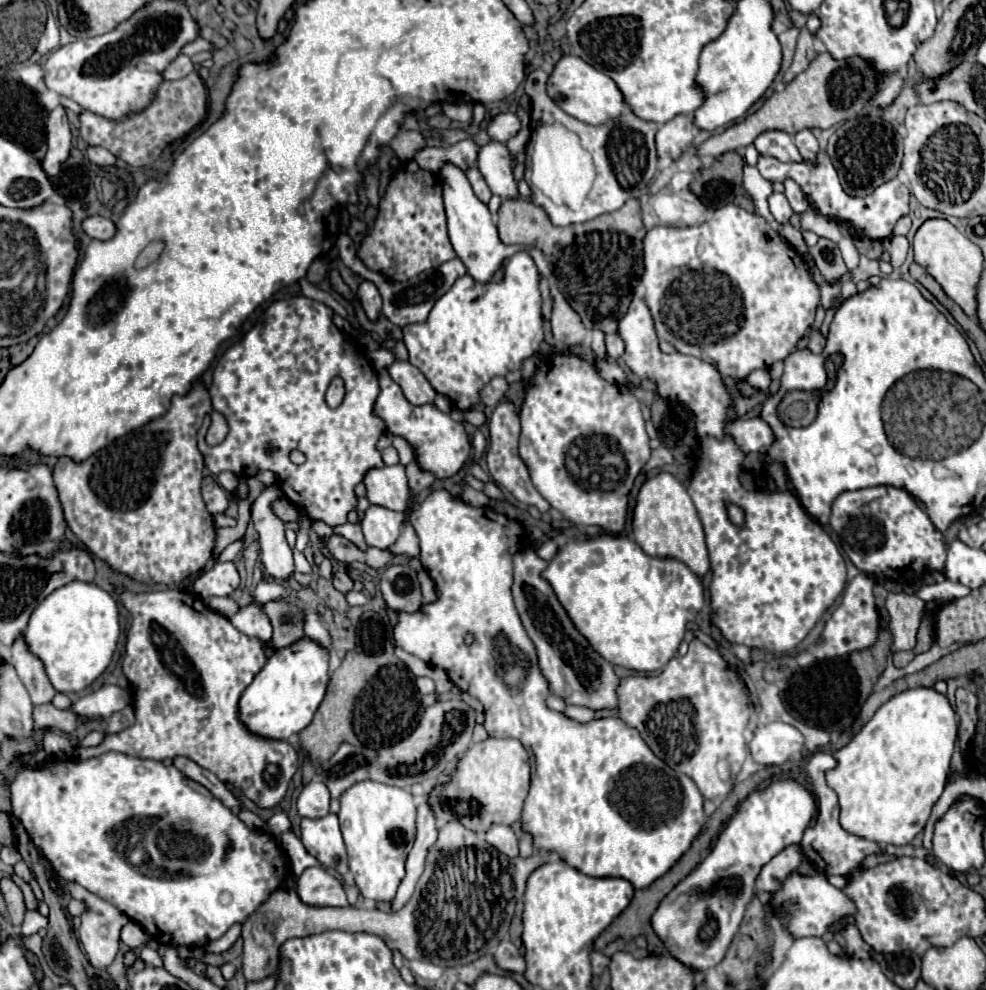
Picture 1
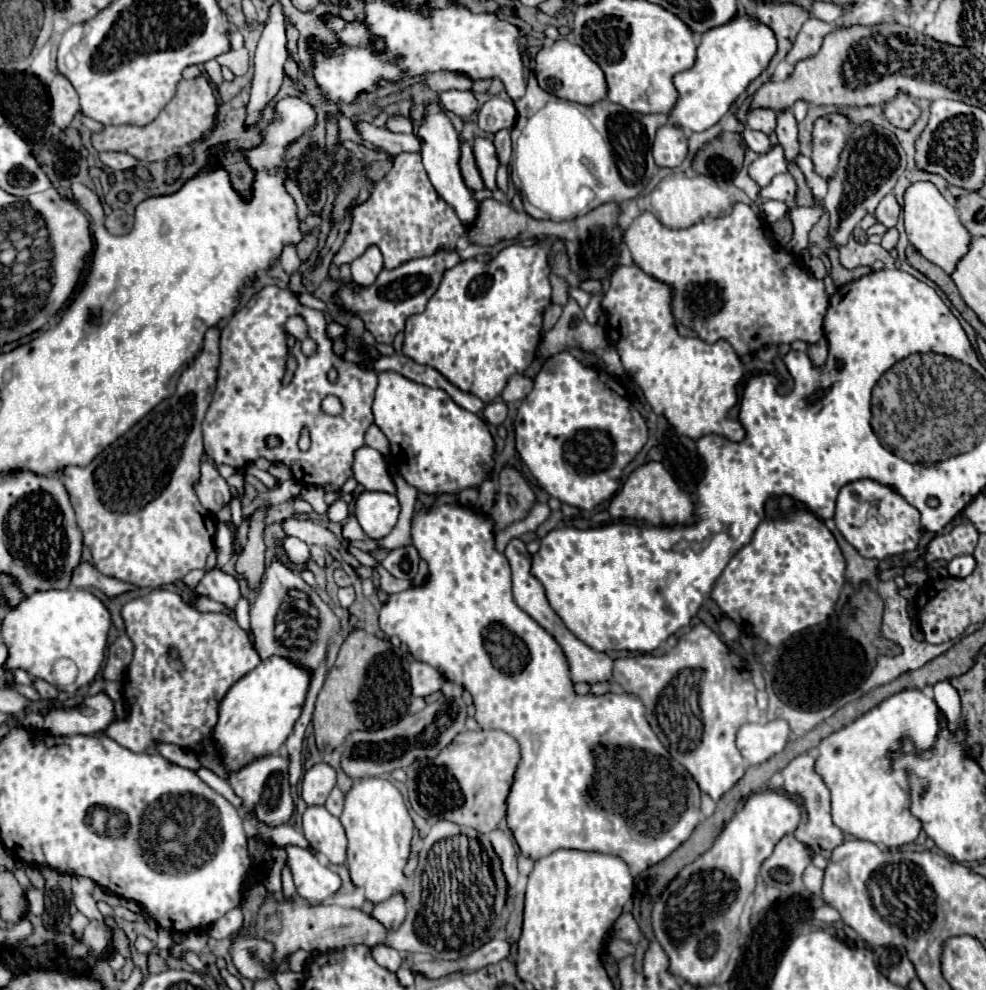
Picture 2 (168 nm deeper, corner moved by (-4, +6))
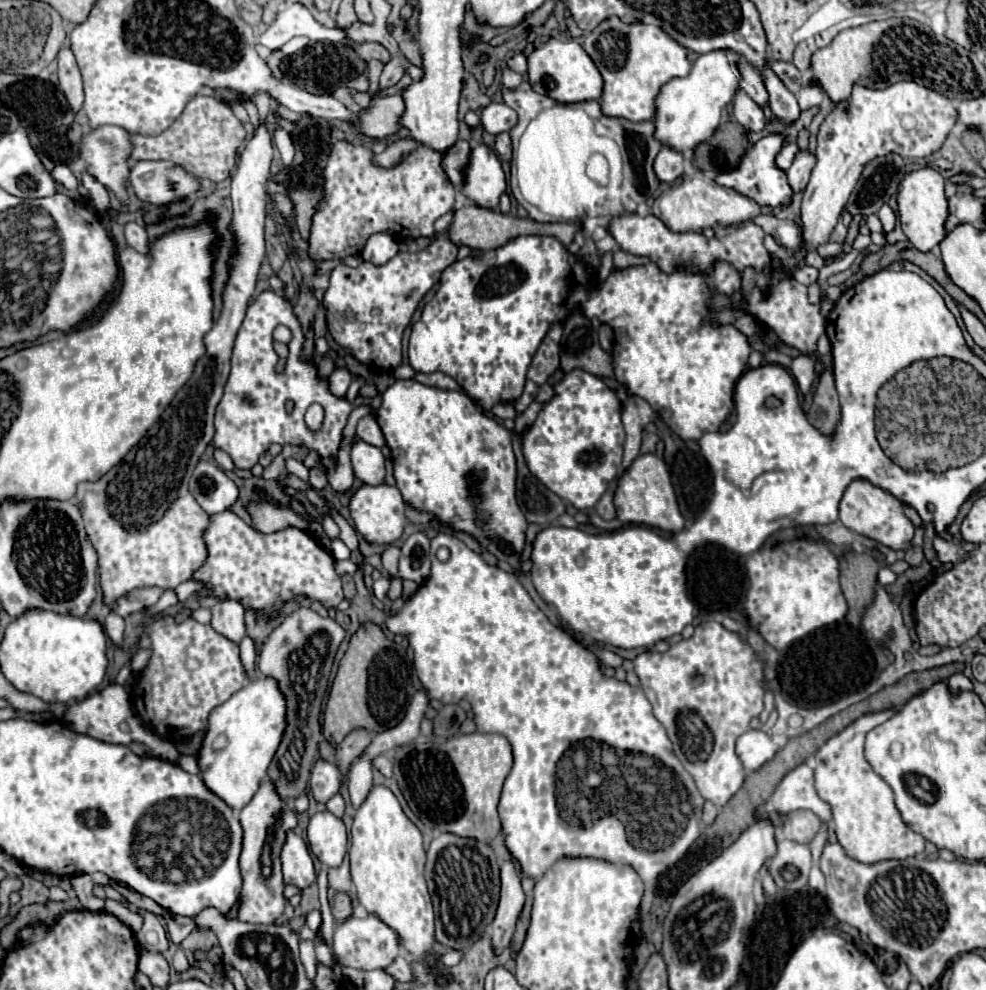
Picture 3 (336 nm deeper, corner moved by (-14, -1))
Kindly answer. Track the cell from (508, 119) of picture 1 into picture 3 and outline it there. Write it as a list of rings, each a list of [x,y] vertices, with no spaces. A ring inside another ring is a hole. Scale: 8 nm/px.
[[[490,103],[488,107],[484,107],[480,123],[490,135],[500,135],[510,131],[518,123],[518,115],[514,109],[506,107],[506,103]]]

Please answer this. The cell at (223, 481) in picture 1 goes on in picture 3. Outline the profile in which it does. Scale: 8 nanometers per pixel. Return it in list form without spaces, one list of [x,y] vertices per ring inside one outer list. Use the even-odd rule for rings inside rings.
[[[216,449],[216,451],[214,451],[214,459],[216,459],[216,465],[218,465],[222,471],[234,471],[234,463],[232,463],[230,455],[226,455],[224,451]]]

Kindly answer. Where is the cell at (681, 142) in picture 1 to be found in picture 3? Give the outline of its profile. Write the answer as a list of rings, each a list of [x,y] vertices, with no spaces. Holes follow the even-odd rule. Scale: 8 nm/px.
[[[664,145],[654,161],[654,171],[660,181],[676,181],[684,173],[684,155]]]

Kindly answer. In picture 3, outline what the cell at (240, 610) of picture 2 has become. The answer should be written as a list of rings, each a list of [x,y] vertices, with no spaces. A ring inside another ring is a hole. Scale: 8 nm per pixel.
[[[248,635],[240,641],[240,659],[242,659],[242,665],[248,673],[248,677],[252,679],[256,673],[256,647]]]

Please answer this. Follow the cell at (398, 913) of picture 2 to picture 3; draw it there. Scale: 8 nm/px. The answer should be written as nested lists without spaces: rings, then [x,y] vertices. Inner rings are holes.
[[[368,915],[364,919],[348,919],[346,923],[338,925],[334,935],[332,935],[332,953],[338,961],[338,965],[362,969],[362,971],[372,971],[372,969],[386,969],[394,959],[398,957],[402,949],[402,939],[398,939],[398,933],[392,927],[386,927],[378,915]]]

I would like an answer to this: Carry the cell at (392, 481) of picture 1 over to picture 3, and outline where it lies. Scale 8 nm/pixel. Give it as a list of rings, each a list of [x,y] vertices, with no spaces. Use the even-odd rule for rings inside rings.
[[[358,441],[352,445],[352,467],[354,467],[354,475],[372,487],[378,487],[384,483],[386,477],[386,467],[384,467],[384,455],[378,447],[368,445],[364,441]]]

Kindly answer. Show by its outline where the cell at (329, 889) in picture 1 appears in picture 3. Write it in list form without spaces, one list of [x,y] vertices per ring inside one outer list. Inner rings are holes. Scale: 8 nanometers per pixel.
[[[288,833],[286,845],[282,849],[282,871],[284,881],[300,889],[306,889],[316,881],[312,853],[304,843],[304,839],[298,837],[296,833]]]

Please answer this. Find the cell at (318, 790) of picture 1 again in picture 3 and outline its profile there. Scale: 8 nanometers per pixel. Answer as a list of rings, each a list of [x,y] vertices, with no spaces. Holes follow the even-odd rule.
[[[318,759],[312,777],[310,777],[310,789],[318,803],[326,803],[330,797],[334,797],[340,791],[340,769],[324,759]]]

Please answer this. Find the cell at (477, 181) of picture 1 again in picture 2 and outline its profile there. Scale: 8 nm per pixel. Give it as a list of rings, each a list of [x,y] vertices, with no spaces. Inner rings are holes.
[[[466,140],[460,144],[460,174],[462,174],[462,180],[468,188],[472,188],[472,190],[482,190],[484,188],[480,172],[478,172],[476,162],[474,162],[472,146]]]

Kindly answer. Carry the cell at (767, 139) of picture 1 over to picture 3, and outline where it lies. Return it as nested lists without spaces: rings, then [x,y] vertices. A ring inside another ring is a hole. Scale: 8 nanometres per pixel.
[[[740,63],[740,73],[742,73],[740,87],[750,95],[750,99],[754,99],[754,103],[758,103],[760,107],[766,107],[768,105],[768,91],[762,83],[762,77],[752,69],[750,63]]]

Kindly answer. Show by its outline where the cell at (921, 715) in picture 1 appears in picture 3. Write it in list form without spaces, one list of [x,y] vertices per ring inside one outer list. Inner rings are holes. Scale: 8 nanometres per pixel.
[[[896,709],[868,713],[828,739],[816,753],[816,791],[832,807],[832,825],[836,829],[840,845],[852,859],[858,859],[862,863],[906,859],[922,853],[926,845],[922,835],[910,831],[906,823],[902,823],[902,815],[894,803],[894,791],[890,791],[890,785],[864,759],[866,733],[876,725],[886,723],[886,719],[894,717],[896,713]]]

